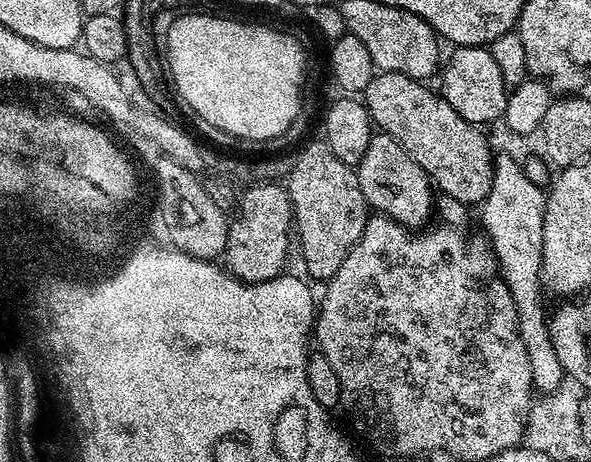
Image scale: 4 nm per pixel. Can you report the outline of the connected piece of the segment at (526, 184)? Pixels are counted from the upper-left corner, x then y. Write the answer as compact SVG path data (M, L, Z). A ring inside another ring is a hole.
M498 155L493 162L493 177L491 190L487 198L481 201L481 222L485 226L484 235L497 259L499 275L505 279L511 290L511 298L515 298L515 310L519 314L519 338L527 350L527 358L531 365L531 378L534 389L541 394L552 394L561 388L566 379L565 368L559 362L559 354L555 354L555 346L551 346L549 334L549 316L545 304L541 301L541 267L543 266L543 214L545 213L546 189L540 188L527 173L521 169L521 164L513 156Z

